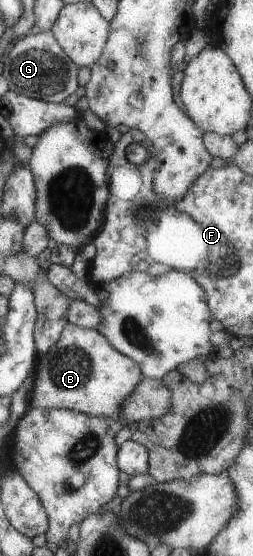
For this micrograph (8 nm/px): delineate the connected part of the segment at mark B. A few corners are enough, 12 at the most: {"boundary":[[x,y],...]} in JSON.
{"boundary":[[67,322],[37,354],[28,409],[119,417],[142,375]]}

